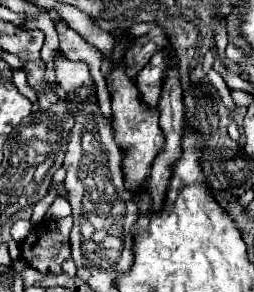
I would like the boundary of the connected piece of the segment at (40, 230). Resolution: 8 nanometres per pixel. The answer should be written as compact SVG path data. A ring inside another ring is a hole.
M73 218L61 220L43 220L37 224L31 234L19 244L21 258L41 274L59 276L63 270L63 262L71 258L69 248L69 230L73 226ZM55 256L55 258L53 258ZM55 260L55 266L53 266Z

